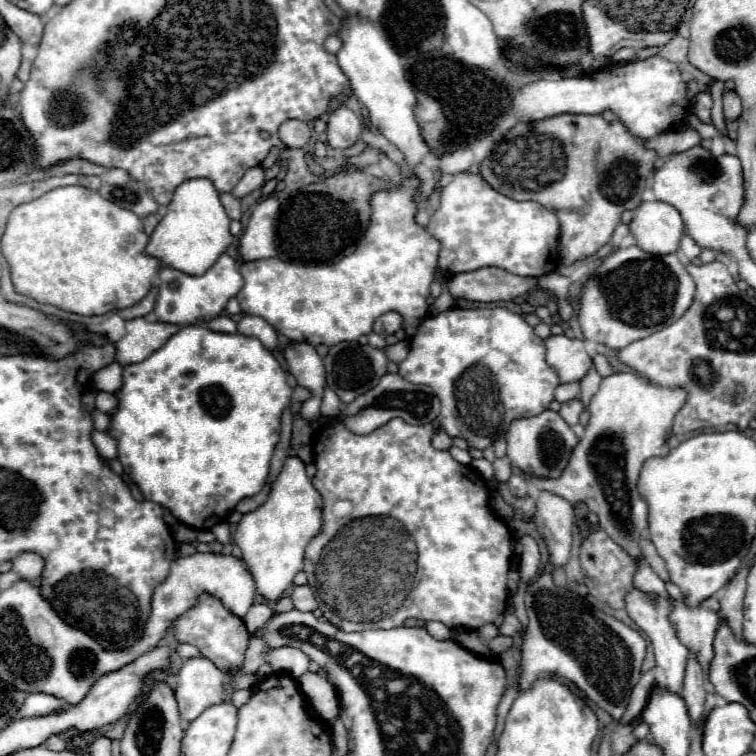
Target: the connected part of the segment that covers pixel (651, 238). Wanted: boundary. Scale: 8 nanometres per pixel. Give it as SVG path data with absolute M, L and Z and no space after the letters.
M643 201L629 223L629 231L647 253L675 253L683 237L683 219L673 205L661 201Z

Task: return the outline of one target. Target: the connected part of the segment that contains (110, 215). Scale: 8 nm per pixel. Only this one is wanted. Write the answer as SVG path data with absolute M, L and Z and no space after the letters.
M79 185L57 187L35 201L15 207L1 241L3 257L11 267L11 281L19 293L77 315L103 315L139 303L149 293L153 275L161 267L161 261L147 255L145 247L147 235L141 217Z

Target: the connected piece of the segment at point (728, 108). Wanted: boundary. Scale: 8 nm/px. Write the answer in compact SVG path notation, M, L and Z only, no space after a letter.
M727 91L723 95L723 111L725 111L725 119L727 121L735 121L741 115L741 99L735 91Z

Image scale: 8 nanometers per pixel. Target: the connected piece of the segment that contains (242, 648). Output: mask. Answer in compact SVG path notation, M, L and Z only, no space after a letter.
M203 593L191 609L187 609L183 615L179 615L171 623L171 631L177 641L195 645L219 669L237 671L237 667L243 667L243 659L245 659L245 651L247 651L251 635L249 635L243 619L233 615L229 609L225 609L225 605L217 597Z

